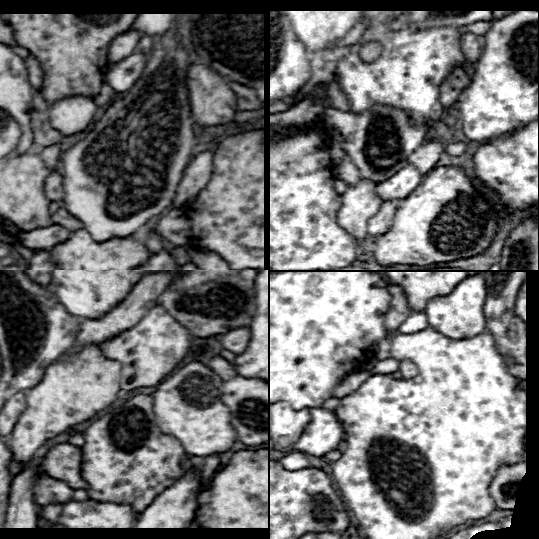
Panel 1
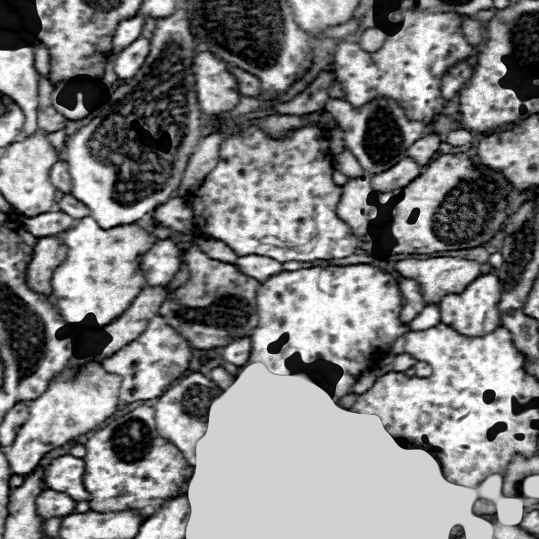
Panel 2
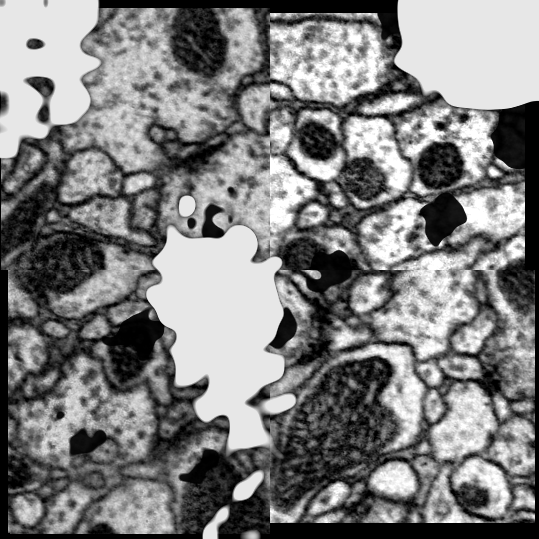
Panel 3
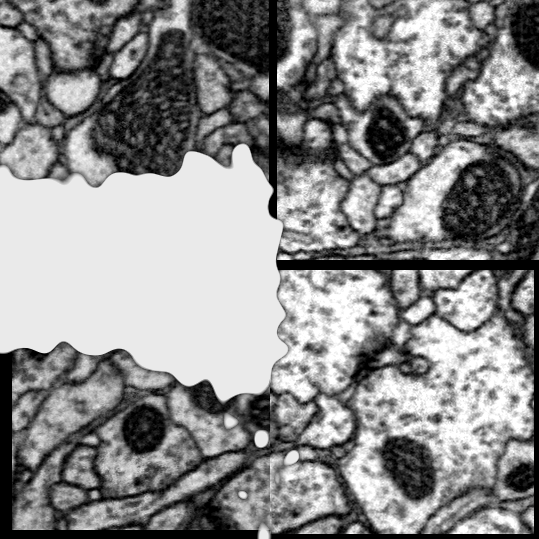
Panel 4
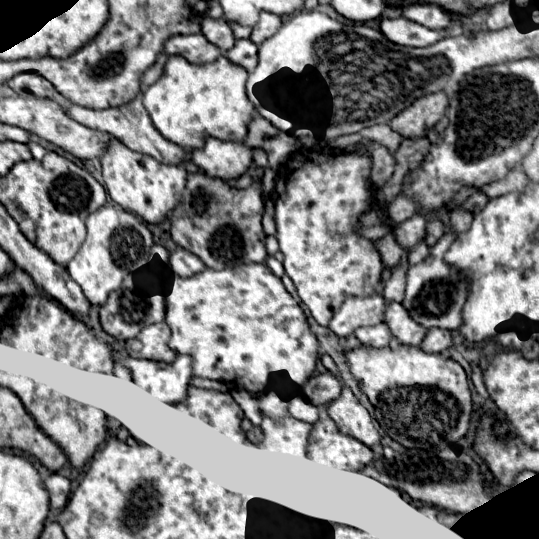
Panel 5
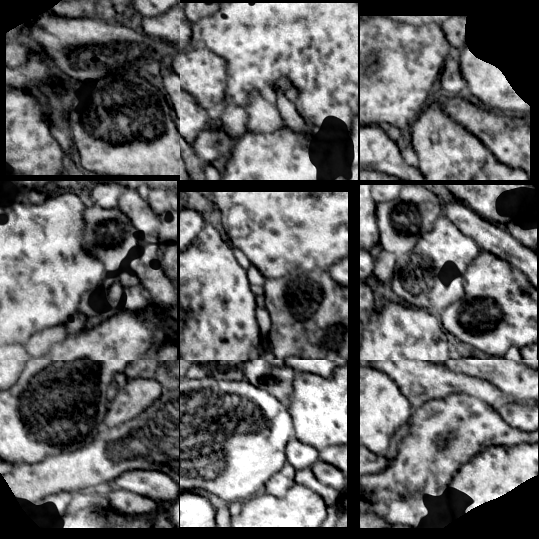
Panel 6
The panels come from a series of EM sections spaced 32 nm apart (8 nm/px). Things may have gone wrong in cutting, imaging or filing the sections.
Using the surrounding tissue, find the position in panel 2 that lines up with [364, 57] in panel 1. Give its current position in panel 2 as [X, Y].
[366, 46]

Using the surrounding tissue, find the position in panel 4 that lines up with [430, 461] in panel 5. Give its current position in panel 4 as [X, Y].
[529, 211]

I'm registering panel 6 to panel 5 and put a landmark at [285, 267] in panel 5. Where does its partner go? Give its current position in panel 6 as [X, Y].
[245, 278]

